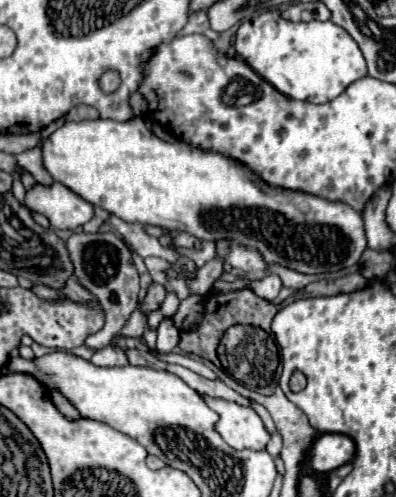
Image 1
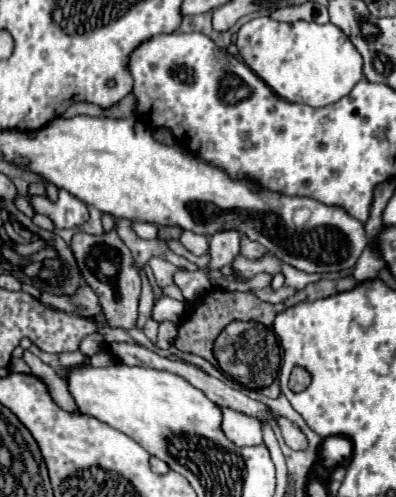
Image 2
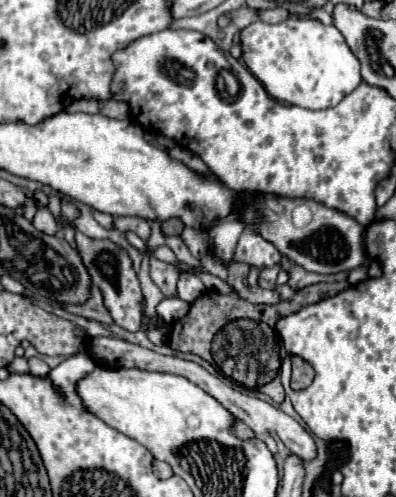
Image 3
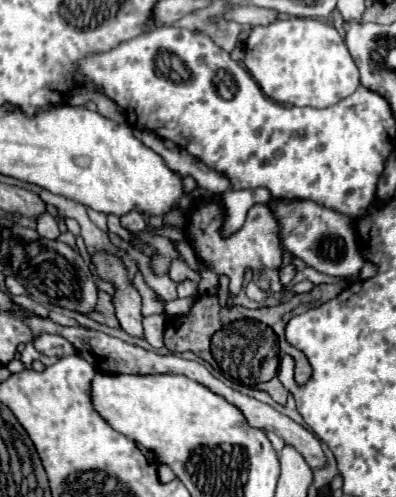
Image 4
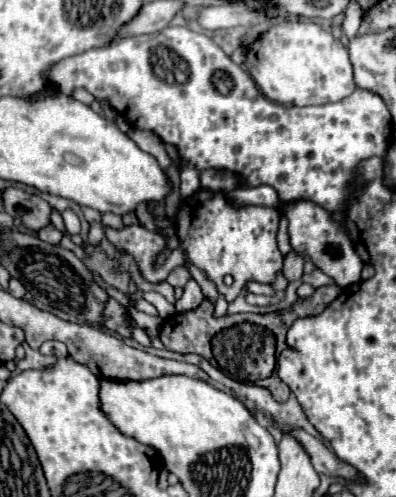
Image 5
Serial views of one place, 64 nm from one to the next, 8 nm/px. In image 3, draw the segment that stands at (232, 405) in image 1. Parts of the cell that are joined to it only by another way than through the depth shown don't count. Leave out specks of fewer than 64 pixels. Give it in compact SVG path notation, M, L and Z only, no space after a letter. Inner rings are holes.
M234 418L230 430L232 430L232 434L234 434L236 438L240 438L240 440L252 440L252 438L256 438L254 430L252 430L248 424L244 424L242 420L238 420L238 418Z

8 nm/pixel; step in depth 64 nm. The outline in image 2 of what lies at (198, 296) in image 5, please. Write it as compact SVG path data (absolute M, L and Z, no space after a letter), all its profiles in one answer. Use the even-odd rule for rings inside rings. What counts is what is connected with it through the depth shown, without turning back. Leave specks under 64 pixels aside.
M162 296L154 304L154 310L152 310L152 320L156 320L156 322L170 320L170 322L178 324L182 320L182 316L184 316L184 302L178 302L168 296Z

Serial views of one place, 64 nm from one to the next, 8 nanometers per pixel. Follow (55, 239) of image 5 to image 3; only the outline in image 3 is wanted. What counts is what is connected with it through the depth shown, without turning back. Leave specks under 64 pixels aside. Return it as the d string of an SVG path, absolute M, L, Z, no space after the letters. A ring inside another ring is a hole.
M48 208L38 210L36 216L34 216L34 220L32 220L32 224L34 224L38 230L46 232L46 234L56 234L56 230L58 230L58 224L56 224L56 220L54 220L54 216L50 214Z

